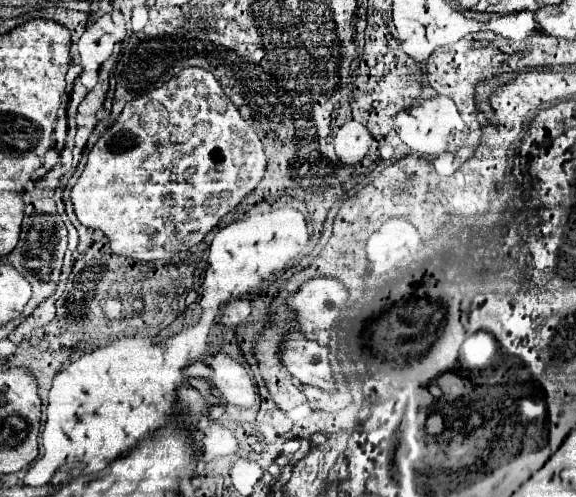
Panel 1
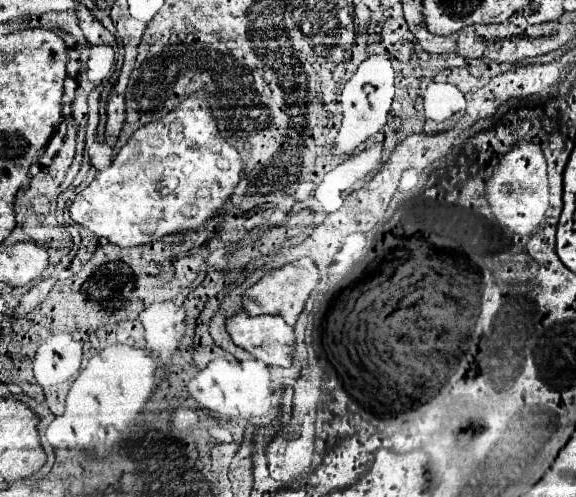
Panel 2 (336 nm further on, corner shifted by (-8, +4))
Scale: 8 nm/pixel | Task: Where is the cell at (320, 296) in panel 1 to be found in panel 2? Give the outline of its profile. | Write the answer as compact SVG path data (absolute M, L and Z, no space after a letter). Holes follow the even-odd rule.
M299 258L295 262L289 262L281 268L277 268L277 270L267 272L257 284L253 284L251 288L247 288L243 292L241 302L243 302L243 308L249 310L251 316L259 316L259 314L277 314L279 316L281 314L281 318L289 326L293 326L317 282L319 282L319 270L313 264L313 260Z

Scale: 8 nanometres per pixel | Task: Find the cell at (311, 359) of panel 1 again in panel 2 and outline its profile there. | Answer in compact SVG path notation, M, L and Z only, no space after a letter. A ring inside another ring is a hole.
M245 310L235 312L225 320L227 332L231 340L251 352L255 358L263 360L267 366L291 366L291 354L295 352L295 336L293 328L281 320L281 316L249 316Z

